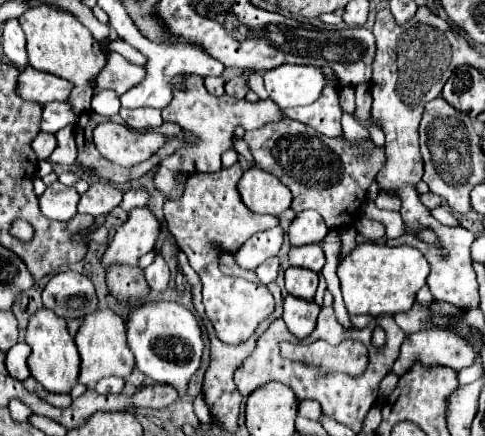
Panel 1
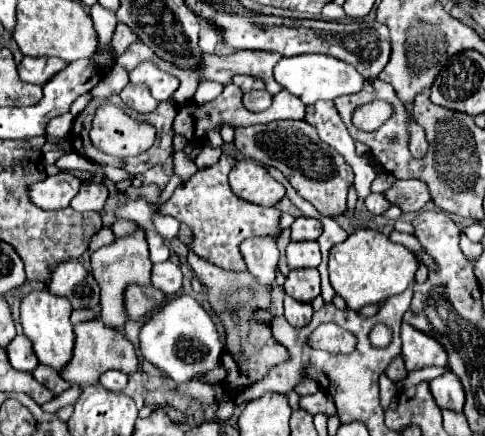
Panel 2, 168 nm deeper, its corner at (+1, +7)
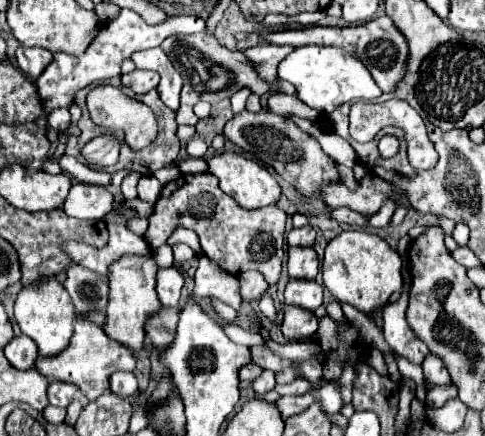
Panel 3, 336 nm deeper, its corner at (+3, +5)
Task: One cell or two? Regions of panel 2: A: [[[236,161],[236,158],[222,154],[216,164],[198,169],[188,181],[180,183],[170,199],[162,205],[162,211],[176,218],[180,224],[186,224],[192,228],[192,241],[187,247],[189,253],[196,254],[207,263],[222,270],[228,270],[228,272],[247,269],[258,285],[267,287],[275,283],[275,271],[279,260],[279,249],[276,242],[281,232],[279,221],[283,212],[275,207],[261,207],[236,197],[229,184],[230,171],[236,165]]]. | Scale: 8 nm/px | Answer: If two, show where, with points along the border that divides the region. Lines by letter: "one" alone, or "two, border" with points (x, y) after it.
A: two, border (277, 235), (268, 234), (248, 237), (238, 246), (238, 251), (246, 268)

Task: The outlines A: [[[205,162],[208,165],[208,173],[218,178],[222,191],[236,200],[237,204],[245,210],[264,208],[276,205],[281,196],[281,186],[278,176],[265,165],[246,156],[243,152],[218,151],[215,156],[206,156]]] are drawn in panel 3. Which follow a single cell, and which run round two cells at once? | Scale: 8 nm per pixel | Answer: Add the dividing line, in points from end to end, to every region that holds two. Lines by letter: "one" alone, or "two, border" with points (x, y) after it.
A: one

